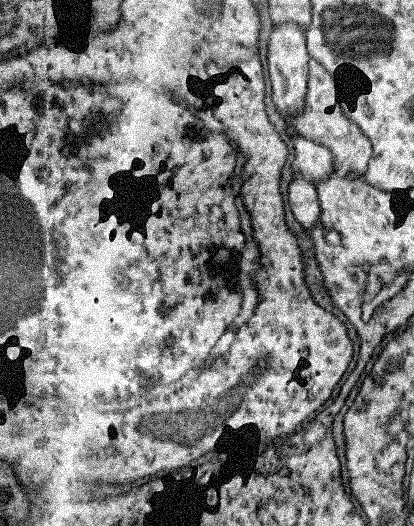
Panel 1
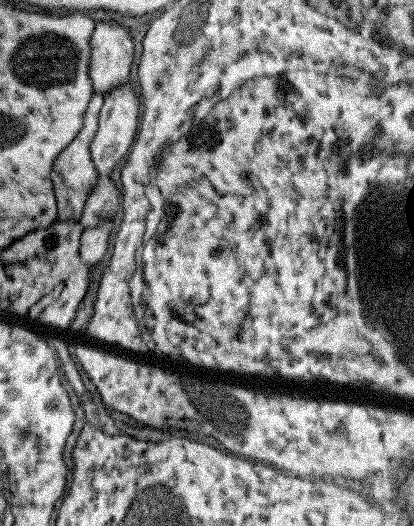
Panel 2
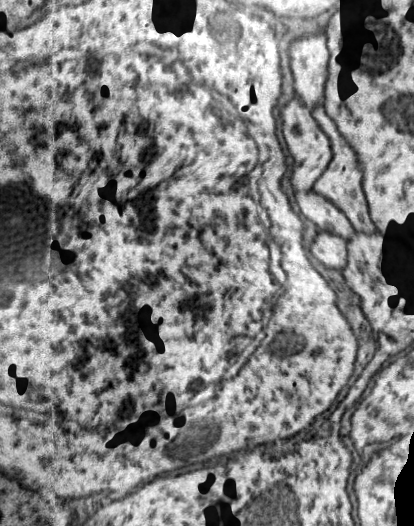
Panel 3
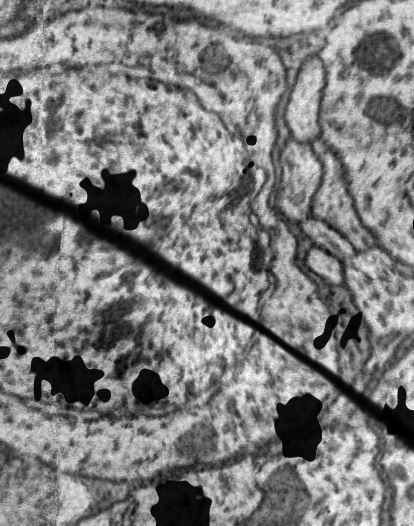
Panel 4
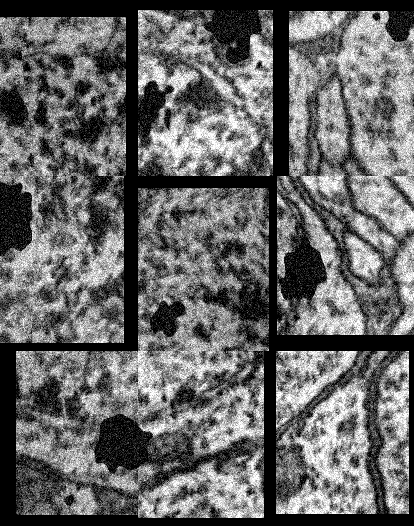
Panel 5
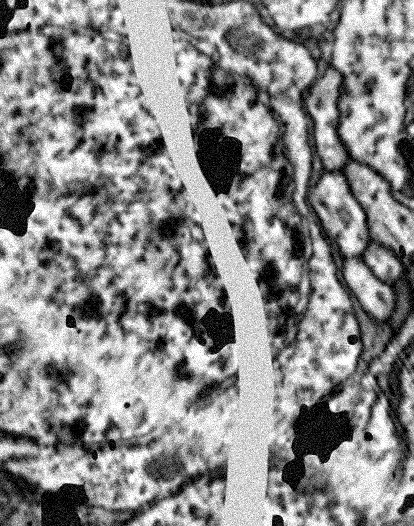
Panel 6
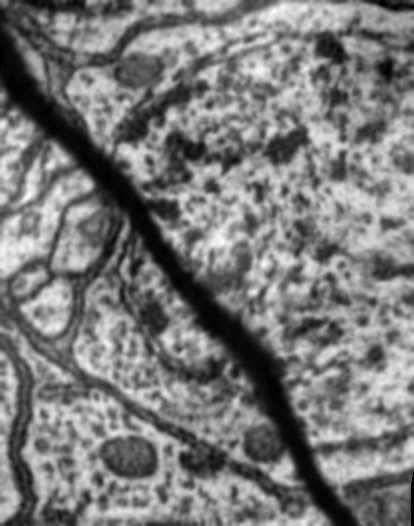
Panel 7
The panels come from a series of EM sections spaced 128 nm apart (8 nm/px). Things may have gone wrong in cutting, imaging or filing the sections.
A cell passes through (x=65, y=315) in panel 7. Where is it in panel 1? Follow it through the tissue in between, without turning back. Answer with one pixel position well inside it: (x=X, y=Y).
(x=303, y=202)

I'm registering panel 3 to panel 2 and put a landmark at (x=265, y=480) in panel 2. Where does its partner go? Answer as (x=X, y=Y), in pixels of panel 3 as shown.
(x=152, y=496)

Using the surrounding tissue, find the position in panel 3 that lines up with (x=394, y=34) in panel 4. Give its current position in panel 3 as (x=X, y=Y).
(x=391, y=31)

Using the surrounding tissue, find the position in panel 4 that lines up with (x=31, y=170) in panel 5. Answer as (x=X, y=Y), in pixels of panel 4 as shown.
(x=37, y=174)

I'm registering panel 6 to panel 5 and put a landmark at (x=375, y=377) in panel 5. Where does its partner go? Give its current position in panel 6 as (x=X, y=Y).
(x=381, y=379)

